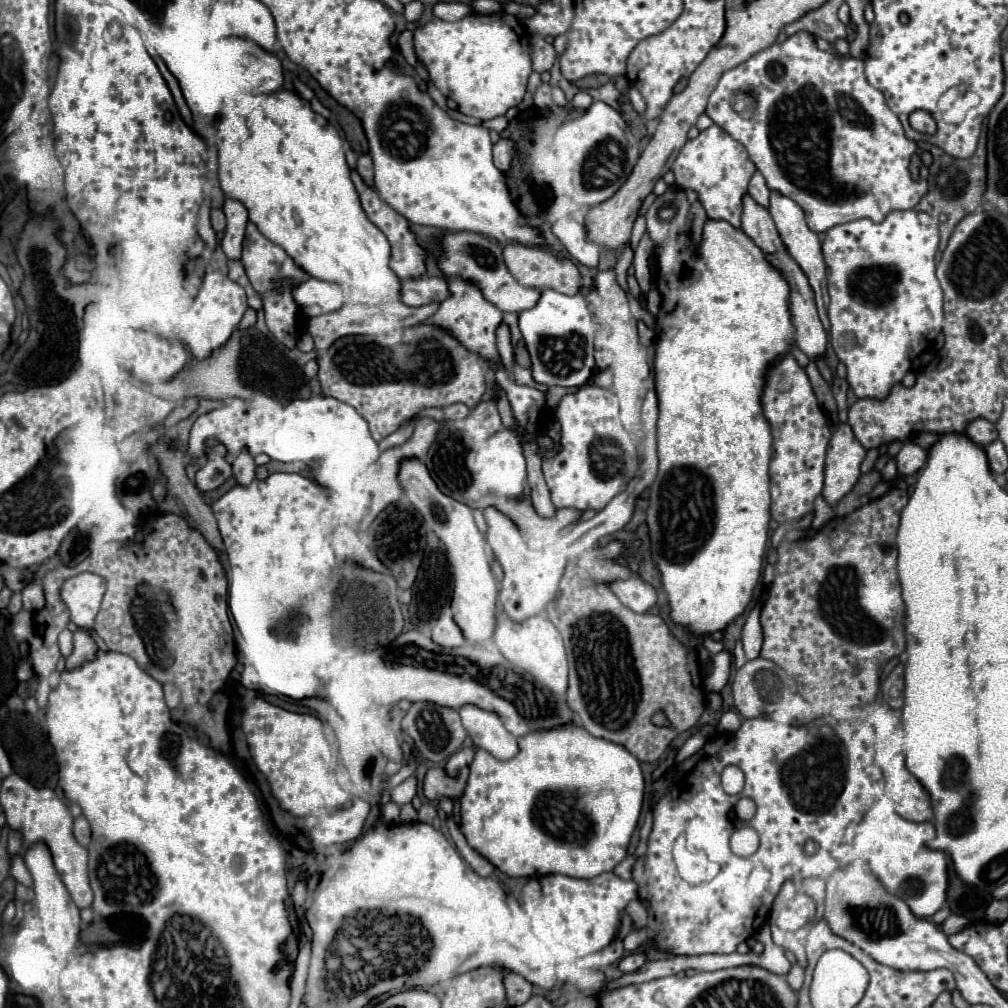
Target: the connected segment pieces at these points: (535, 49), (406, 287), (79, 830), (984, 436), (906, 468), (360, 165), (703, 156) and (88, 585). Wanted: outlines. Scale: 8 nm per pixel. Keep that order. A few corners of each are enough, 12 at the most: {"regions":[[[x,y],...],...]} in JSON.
{"regions":[[[534,37],[530,55],[538,73],[548,71],[556,59],[554,45]],[[444,277],[402,281],[408,307],[442,303],[452,295]],[[84,817],[74,819],[72,831],[80,845],[90,843],[90,825]],[[974,419],[966,435],[986,447],[998,439],[996,425]],[[908,441],[896,455],[898,473],[916,475],[926,463],[926,451]],[[358,155],[356,171],[372,187],[372,157]],[[712,125],[678,153],[676,185],[740,227],[754,163]],[[96,573],[64,581],[70,621],[90,631],[106,581]]]}

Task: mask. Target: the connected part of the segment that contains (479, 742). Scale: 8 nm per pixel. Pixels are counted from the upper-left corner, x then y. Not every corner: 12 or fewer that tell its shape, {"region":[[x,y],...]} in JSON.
{"region":[[458,709],[474,745],[496,759],[518,753],[516,737],[496,713]]}

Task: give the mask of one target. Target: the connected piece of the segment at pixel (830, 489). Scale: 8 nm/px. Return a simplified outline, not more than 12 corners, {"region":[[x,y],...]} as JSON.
{"region":[[834,431],[822,495],[834,507],[860,477],[866,449]]}

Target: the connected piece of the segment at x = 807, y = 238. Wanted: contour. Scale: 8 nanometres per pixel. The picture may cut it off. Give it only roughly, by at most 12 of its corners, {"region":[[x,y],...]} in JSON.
{"region":[[770,193],[780,239],[808,275],[828,329],[826,265],[818,235],[790,197]]}

